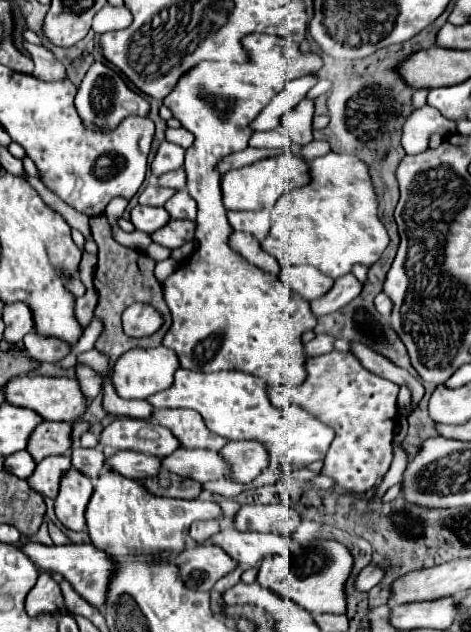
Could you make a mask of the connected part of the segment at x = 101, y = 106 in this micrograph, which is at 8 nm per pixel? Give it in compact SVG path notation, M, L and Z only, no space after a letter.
M94 62L78 88L76 110L84 120L84 126L88 126L90 130L108 132L108 130L116 130L116 124L120 124L128 116L148 116L150 106L144 96L132 92L124 84L124 80L120 78L118 72L114 72L114 68L110 68L104 62Z

